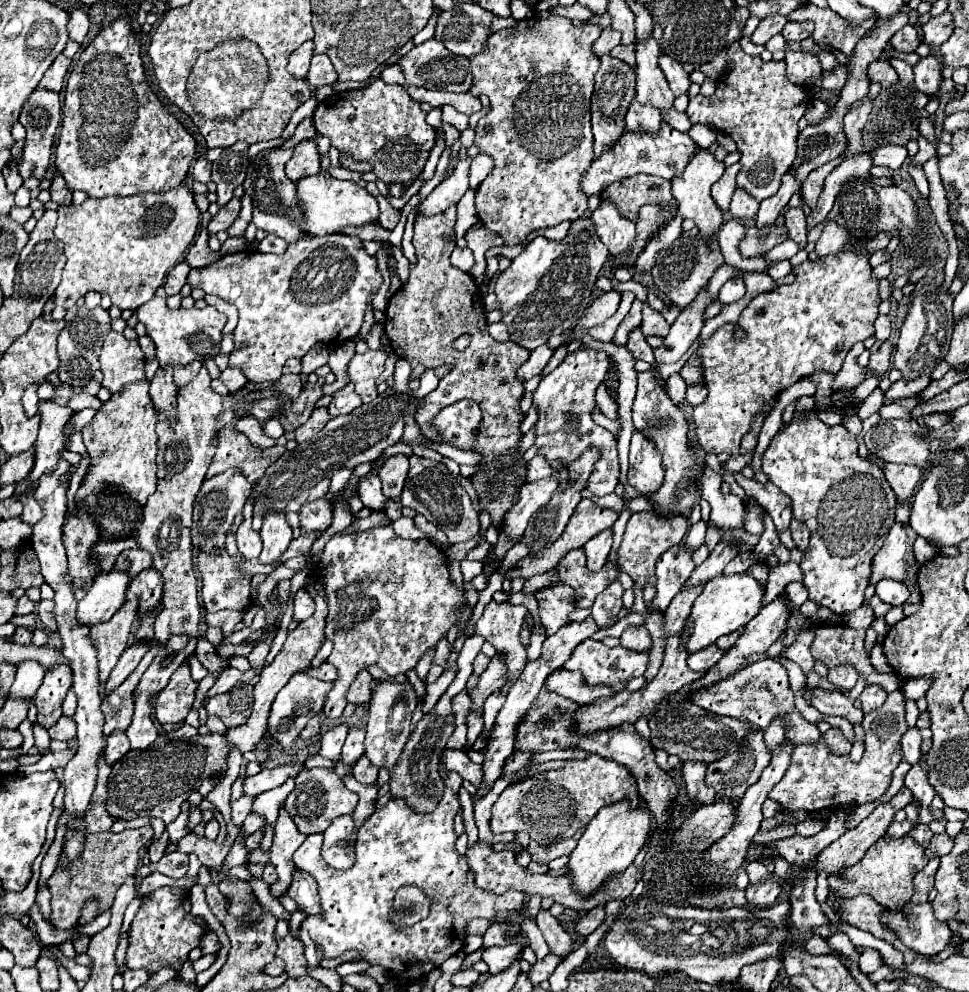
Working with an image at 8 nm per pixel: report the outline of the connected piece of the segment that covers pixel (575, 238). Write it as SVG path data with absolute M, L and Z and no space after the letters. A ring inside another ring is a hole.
M590 218L572 222L566 238L554 242L544 236L534 238L512 264L498 274L494 292L498 296L504 324L508 326L512 342L534 350L544 344L552 334L574 330L578 318L590 304L590 294L596 284L598 272L608 260L608 248L596 234Z

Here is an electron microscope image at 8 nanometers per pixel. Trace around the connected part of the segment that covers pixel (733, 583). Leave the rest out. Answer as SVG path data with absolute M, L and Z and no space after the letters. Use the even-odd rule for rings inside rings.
M718 574L716 578L712 578L712 582L706 582L702 594L696 598L696 602L692 606L690 618L694 620L694 630L692 630L692 634L684 636L688 652L694 654L694 652L714 644L720 636L746 626L760 612L764 592L766 592L766 584L760 584L750 574L730 574L730 576Z

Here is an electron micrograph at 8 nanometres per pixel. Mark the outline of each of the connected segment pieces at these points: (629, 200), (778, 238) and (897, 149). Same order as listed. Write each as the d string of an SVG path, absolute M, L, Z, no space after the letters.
M636 174L632 178L614 182L604 190L604 194L608 194L608 198L616 202L620 214L624 214L624 218L630 218L632 222L636 222L636 214L640 206L658 202L660 208L664 208L664 206L670 206L674 200L670 194L668 180L652 178L644 174Z
M756 226L746 228L746 234L740 242L740 254L744 258L754 258L770 252L780 242L788 240L788 228L786 226L768 226L768 230L760 230Z
M886 144L886 146L874 146L870 150L870 156L872 156L872 164L876 166L886 166L886 168L900 168L908 156L906 148L904 146L892 146L892 144Z

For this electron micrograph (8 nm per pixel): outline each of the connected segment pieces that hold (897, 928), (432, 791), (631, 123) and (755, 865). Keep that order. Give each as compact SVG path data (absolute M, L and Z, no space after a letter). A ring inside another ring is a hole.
M908 902L900 910L884 910L880 922L894 930L902 944L908 944L908 948L926 956L942 952L950 940L948 924L934 918L930 902Z
M426 714L418 722L418 726L412 732L412 736L408 738L398 762L390 768L392 798L406 798L406 802L410 802L412 810L420 810L420 812L428 812L428 810L436 808L436 798L440 798L440 790L444 790L444 782L438 772L438 752L444 750L446 740L450 738L452 732L454 732L454 726L446 724L446 718L442 718L442 716Z
M632 100L632 104L628 106L628 112L626 112L626 128L648 128L648 130L658 130L660 128L660 114L658 114L658 108L654 106L648 106L648 104L640 104L638 100Z
M750 862L750 866L746 868L746 872L748 872L748 876L750 876L750 884L756 884L756 882L760 882L760 880L764 880L764 878L774 878L776 874L774 872L770 872L762 862Z

